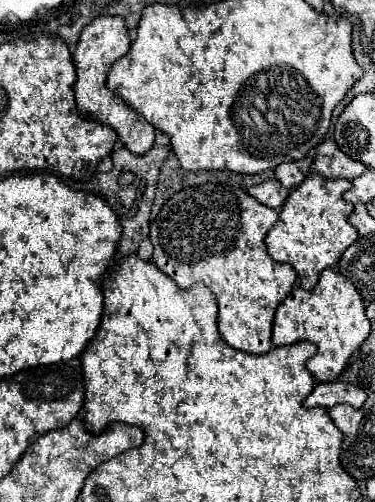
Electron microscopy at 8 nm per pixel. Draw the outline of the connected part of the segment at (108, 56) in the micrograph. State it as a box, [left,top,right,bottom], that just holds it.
[72,17,154,155]

